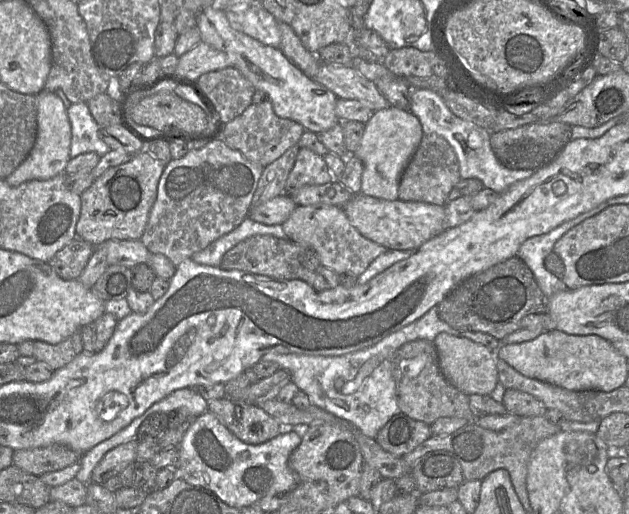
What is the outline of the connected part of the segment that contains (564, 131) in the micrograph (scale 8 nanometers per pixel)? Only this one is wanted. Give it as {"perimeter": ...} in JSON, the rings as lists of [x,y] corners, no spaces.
{"perimeter":[[[559,121],[532,123],[491,133],[490,145],[498,161],[510,170],[534,170],[550,164],[571,140],[571,125]]]}

